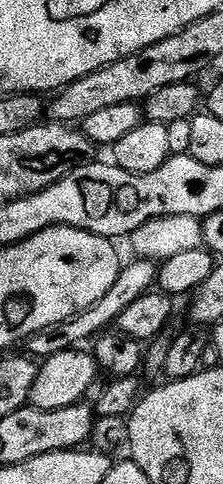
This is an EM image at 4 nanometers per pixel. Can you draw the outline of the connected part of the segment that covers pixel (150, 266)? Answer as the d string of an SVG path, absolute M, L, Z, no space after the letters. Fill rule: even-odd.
M134 258L132 260L131 264L129 261L123 267L116 282L112 282L108 294L104 294L104 298L100 298L100 302L92 302L92 306L88 306L88 310L84 310L64 322L55 322L52 326L44 326L44 330L36 330L36 334L32 334L24 341L25 351L31 357L44 361L52 354L77 349L79 346L85 345L82 344L85 340L93 341L107 331L117 321L119 314L128 310L128 306L132 306L132 302L136 302L136 298L140 298L157 285L159 265L148 259Z

